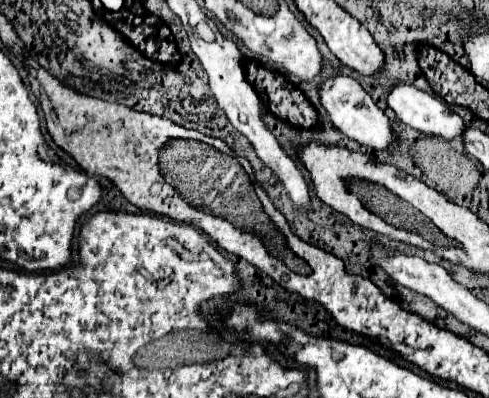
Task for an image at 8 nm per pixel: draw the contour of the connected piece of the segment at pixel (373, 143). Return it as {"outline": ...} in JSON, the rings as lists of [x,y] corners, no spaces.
{"outline":[[[339,74],[339,76],[325,80],[319,86],[319,100],[321,100],[323,108],[327,110],[333,126],[339,128],[347,138],[351,138],[359,144],[371,146],[371,148],[389,148],[395,144],[395,136],[393,136],[391,126],[389,126],[389,118],[385,116],[383,110],[379,110],[375,106],[371,96],[351,76]]]}

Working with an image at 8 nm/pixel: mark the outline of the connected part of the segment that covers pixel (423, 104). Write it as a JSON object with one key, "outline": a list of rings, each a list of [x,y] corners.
{"outline":[[[397,82],[393,86],[393,90],[387,94],[385,102],[387,102],[387,106],[391,106],[391,110],[395,112],[395,116],[403,124],[407,124],[407,126],[411,126],[411,128],[415,128],[415,130],[419,130],[423,134],[441,136],[445,140],[453,140],[453,138],[461,138],[463,136],[463,128],[465,128],[463,118],[457,116],[443,100],[439,100],[439,98],[435,98],[435,96],[419,90],[419,88],[415,88],[413,84]]]}

